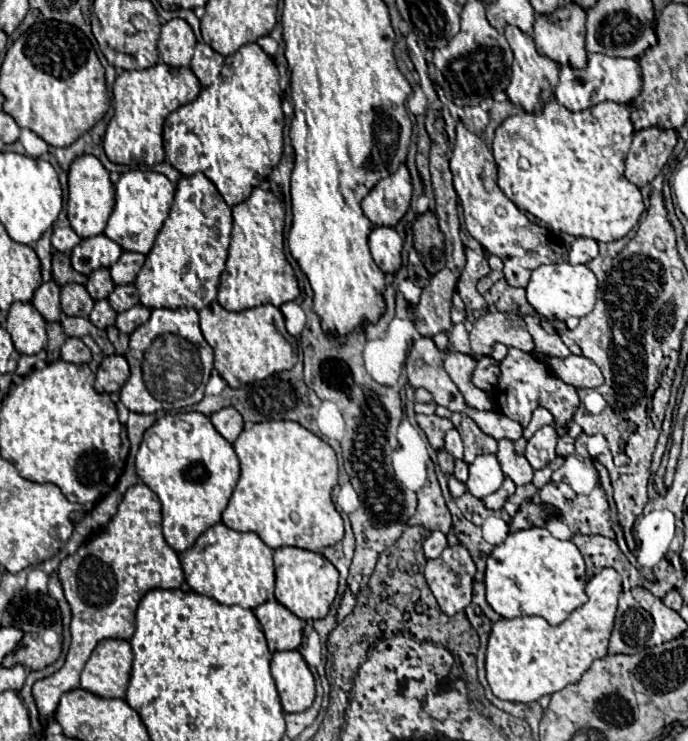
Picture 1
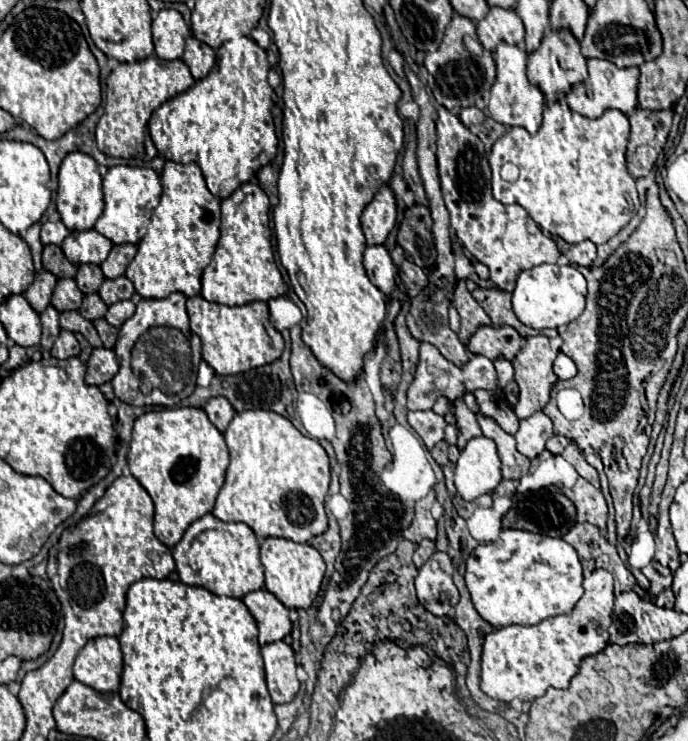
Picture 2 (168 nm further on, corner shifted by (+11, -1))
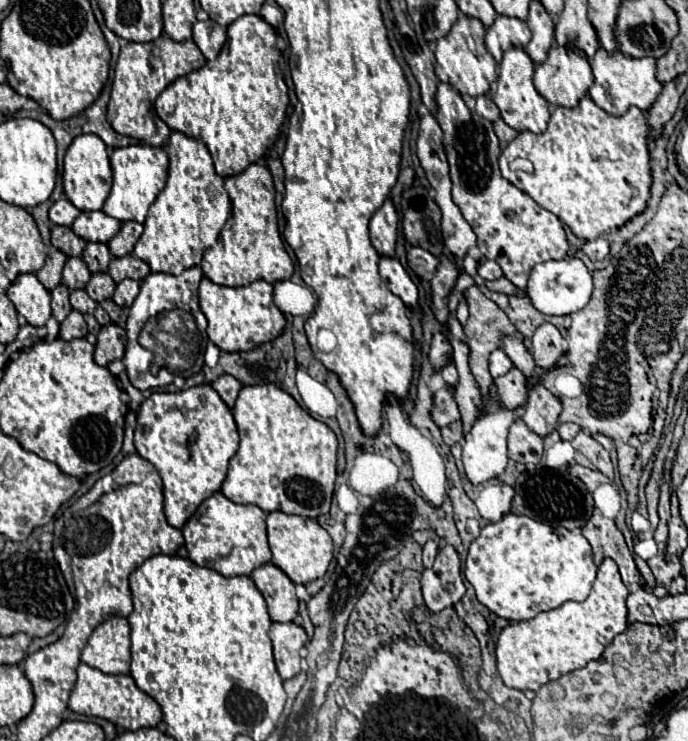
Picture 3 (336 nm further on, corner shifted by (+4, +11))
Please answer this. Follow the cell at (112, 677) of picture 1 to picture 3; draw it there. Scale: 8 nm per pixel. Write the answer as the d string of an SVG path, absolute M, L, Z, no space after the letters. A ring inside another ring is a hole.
M122 616L108 618L88 638L82 662L104 674L128 674L130 670L130 626Z

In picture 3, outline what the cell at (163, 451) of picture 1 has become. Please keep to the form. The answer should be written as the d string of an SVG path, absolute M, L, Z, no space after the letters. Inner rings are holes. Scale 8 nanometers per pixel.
M194 386L182 392L154 392L150 398L146 398L140 406L138 412L138 424L134 430L134 444L138 454L154 464L158 470L162 482L164 482L164 514L170 526L182 528L186 520L194 514L194 510L210 498L214 492L220 490L224 478L226 478L226 468L228 460L236 454L238 450L238 432L236 432L236 422L232 418L230 408L220 400L218 392L208 386Z

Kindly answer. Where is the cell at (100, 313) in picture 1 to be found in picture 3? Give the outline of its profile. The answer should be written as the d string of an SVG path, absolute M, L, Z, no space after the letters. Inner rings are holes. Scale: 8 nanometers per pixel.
M94 274L92 280L86 284L86 292L88 296L94 300L94 302L102 302L102 300L108 300L116 290L116 284L114 280L108 276L108 274Z

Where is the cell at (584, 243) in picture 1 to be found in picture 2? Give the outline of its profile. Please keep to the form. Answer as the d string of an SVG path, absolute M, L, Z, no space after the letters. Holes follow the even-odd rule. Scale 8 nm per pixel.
M585 240L581 244L573 244L569 248L569 252L565 254L565 258L569 260L569 264L573 266L591 266L593 260L597 258L597 248L593 242Z

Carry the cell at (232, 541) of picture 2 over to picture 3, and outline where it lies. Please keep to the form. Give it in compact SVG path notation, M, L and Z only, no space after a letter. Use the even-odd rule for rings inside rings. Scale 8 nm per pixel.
M222 492L204 500L182 528L188 556L194 564L220 572L222 576L250 576L256 568L271 561L266 540L266 512L258 506L234 504Z

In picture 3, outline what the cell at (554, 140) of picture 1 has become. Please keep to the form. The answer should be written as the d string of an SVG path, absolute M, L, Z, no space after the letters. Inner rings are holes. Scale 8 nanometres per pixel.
M584 96L574 108L556 106L544 134L518 132L500 152L500 170L508 182L556 214L580 240L594 240L646 208L650 198L646 132L640 108L632 106L622 116L610 116Z

